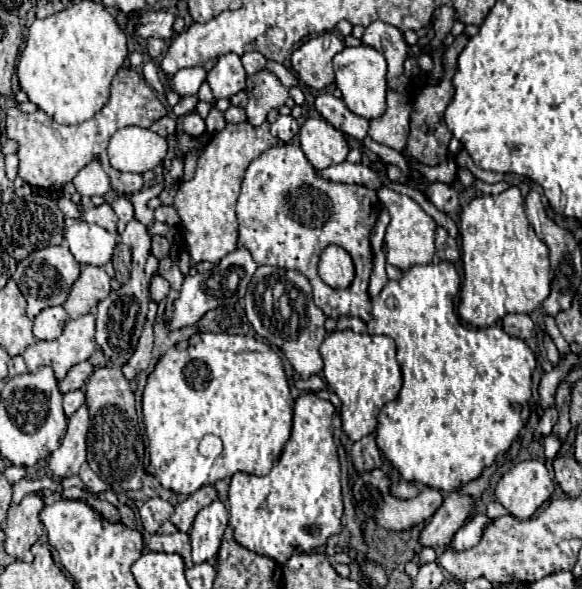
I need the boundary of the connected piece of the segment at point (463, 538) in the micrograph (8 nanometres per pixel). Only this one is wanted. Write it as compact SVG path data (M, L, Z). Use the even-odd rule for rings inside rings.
M485 514L473 516L467 524L463 524L463 526L455 532L455 536L453 536L453 540L451 540L451 548L463 552L463 550L469 550L471 546L475 546L475 544L479 542L479 538L481 538L483 528L487 526L487 522L489 522L489 518L487 518Z

